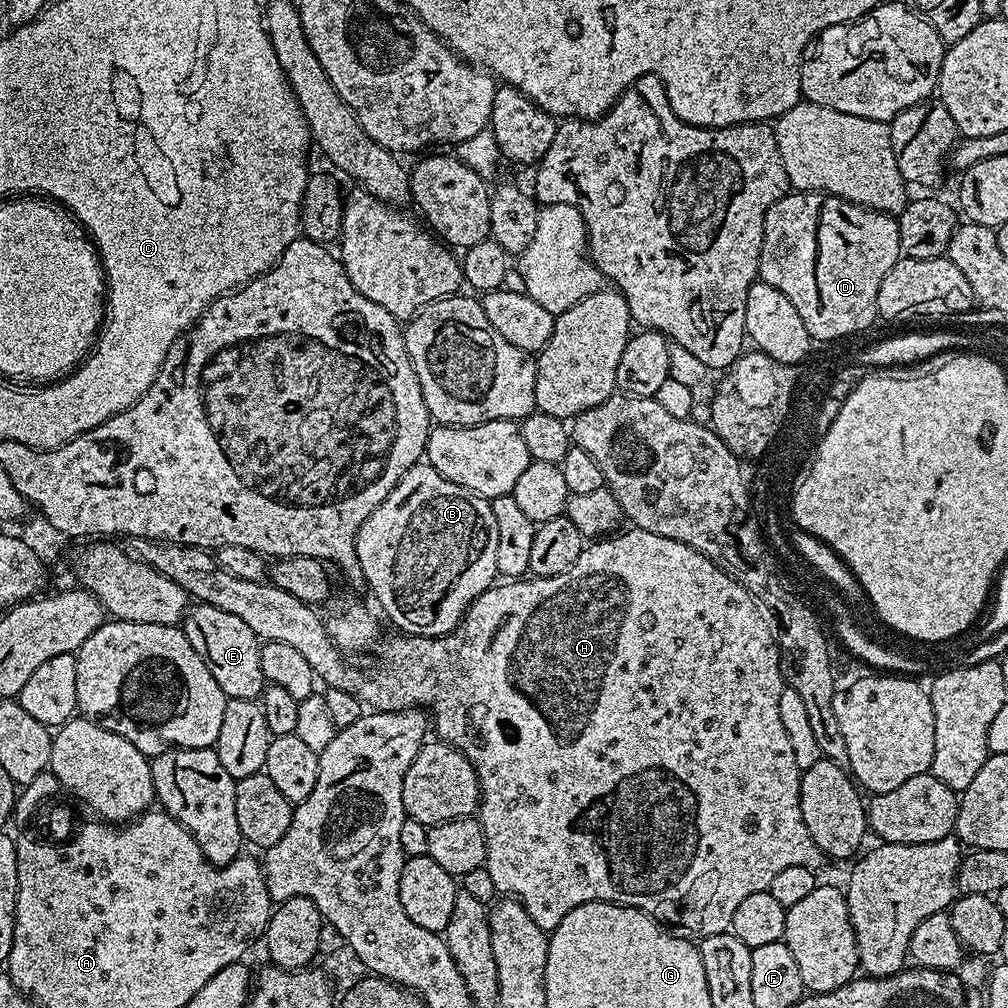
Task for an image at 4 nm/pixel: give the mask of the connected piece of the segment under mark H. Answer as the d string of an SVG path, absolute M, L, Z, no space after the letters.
M635 526L627 530L629 532L621 536L612 534L589 543L566 574L493 583L468 607L455 632L447 636L397 635L397 640L389 642L388 649L377 658L376 664L361 672L348 668L345 653L328 637L328 627L322 616L320 620L316 613L319 611L278 586L238 578L222 570L211 551L189 544L136 540L134 552L145 564L158 570L158 574L170 578L170 582L178 582L193 601L218 606L218 610L242 618L261 641L286 642L286 646L294 646L294 650L310 662L310 670L314 670L317 681L324 683L325 680L340 692L357 692L369 704L369 709L378 712L404 712L407 708L427 710L431 727L440 735L437 737L457 748L474 766L476 777L480 779L478 819L486 838L483 867L494 881L497 893L519 900L544 932L550 934L555 930L570 910L583 904L603 902L666 913L665 923L681 924L685 933L693 932L688 934L696 938L722 934L731 929L738 905L750 898L750 894L768 891L770 882L774 882L781 870L787 870L789 866L804 866L816 872L826 863L824 851L816 845L814 838L810 838L810 830L806 830L806 822L802 822L801 771L798 762L794 762L794 749L790 747L790 738L778 714L778 698L782 698L782 690L786 687L784 675L780 672L780 648L776 645L778 632L773 621L764 617L765 609L756 597L701 552L674 538L650 534L650 530Z

